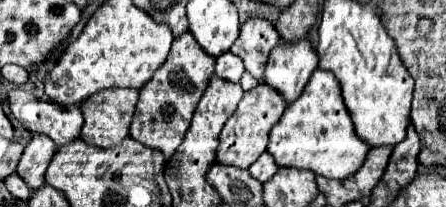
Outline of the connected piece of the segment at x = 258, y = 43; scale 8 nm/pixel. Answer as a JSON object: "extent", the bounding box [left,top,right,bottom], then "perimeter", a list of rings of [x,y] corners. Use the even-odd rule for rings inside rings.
{"extent":[231,18,281,80],"perimeter":[[[249,18],[241,26],[241,34],[231,52],[245,62],[245,70],[257,80],[263,78],[269,52],[281,42],[273,24],[261,18]]]}

